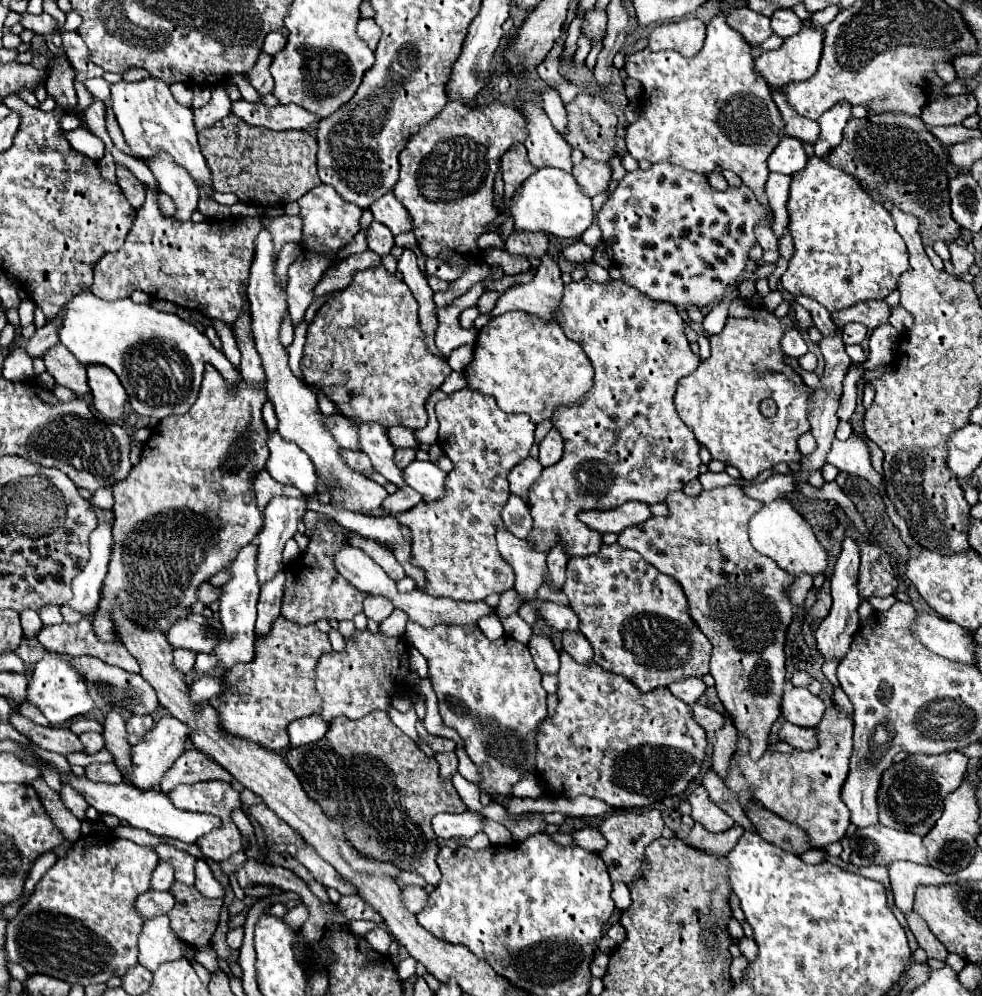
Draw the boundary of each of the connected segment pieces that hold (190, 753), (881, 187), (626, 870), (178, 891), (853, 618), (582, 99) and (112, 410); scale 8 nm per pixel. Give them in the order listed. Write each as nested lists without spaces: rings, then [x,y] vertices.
[[[196,748],[186,750],[170,768],[170,772],[166,772],[166,776],[162,778],[162,792],[178,786],[178,784],[196,784],[196,782],[206,782],[206,780],[226,780],[232,782],[232,776],[222,770],[220,764],[214,764],[214,760],[210,760],[206,754],[198,752]]]
[[[882,112],[848,120],[842,142],[830,152],[824,160],[850,174],[862,190],[872,190],[898,206],[902,212],[914,214],[920,222],[918,232],[924,246],[932,246],[938,240],[948,244],[960,236],[960,228],[950,214],[950,196],[946,190],[946,146],[942,146],[928,132],[926,124],[918,116],[908,116],[904,112]]]
[[[646,810],[642,814],[636,814],[636,812],[616,812],[612,816],[608,816],[602,826],[598,828],[604,838],[608,840],[608,846],[600,852],[602,860],[606,862],[608,866],[608,872],[610,872],[610,878],[612,882],[624,882],[624,884],[630,884],[636,880],[638,876],[638,866],[642,864],[644,860],[644,850],[646,846],[660,838],[662,836],[662,830],[664,830],[664,822],[662,822],[662,816],[658,810]]]
[[[174,882],[170,894],[176,898],[176,904],[168,914],[172,930],[192,948],[208,946],[216,932],[224,900],[204,898],[194,886],[182,882]]]
[[[846,538],[842,542],[842,552],[836,560],[836,568],[832,574],[832,608],[830,614],[824,618],[824,622],[818,626],[816,630],[816,646],[820,650],[820,654],[824,656],[824,660],[836,660],[840,662],[850,644],[852,644],[852,636],[858,630],[860,624],[860,616],[858,616],[858,604],[860,604],[860,596],[858,596],[858,564],[860,564],[860,556],[858,556],[858,548],[856,542],[852,538]]]
[[[578,94],[576,100],[566,106],[566,112],[568,112],[566,142],[572,148],[582,150],[582,154],[590,160],[596,160],[596,162],[610,160],[616,148],[616,124],[618,124],[618,118],[610,106],[610,100],[602,94],[596,94],[596,96]]]
[[[90,364],[86,370],[88,370],[88,386],[92,390],[96,410],[112,420],[122,418],[126,392],[118,376],[114,376],[114,372],[110,372],[110,368],[102,364]]]

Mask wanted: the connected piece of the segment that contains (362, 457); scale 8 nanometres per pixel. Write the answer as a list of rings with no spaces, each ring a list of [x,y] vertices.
[[[342,448],[342,460],[344,460],[346,464],[350,464],[356,472],[360,472],[360,474],[366,476],[366,478],[370,478],[370,474],[374,472],[374,466],[370,464],[370,458],[368,458],[364,452]]]

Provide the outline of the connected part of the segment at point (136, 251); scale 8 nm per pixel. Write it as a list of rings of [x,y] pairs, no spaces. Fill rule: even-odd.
[[[150,190],[146,194],[146,202],[144,206],[138,210],[136,214],[136,222],[134,228],[130,230],[130,234],[126,236],[124,246],[114,252],[114,254],[106,254],[94,268],[94,284],[92,284],[92,292],[96,296],[100,296],[102,300],[120,300],[120,298],[128,298],[134,290],[142,290],[146,294],[150,294],[152,298],[162,298],[168,302],[174,302],[190,312],[198,312],[202,316],[208,318],[216,318],[222,320],[226,324],[234,324],[240,312],[244,310],[246,304],[246,296],[244,296],[244,286],[248,284],[248,276],[250,276],[250,264],[254,260],[254,240],[258,236],[258,232],[262,228],[268,228],[268,232],[272,234],[272,242],[274,242],[274,252],[276,256],[280,254],[282,246],[288,242],[298,242],[298,236],[302,234],[302,220],[300,216],[278,216],[278,218],[264,217],[242,217],[230,220],[216,220],[212,222],[200,222],[194,224],[192,220],[188,220],[186,224],[178,224],[174,218],[164,218],[160,214],[160,208],[156,206],[158,200],[158,190]]]

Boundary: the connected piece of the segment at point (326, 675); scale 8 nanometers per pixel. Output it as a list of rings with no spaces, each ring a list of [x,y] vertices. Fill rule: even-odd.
[[[356,630],[356,636],[346,640],[346,654],[336,652],[332,656],[322,656],[316,668],[316,688],[324,700],[320,716],[328,722],[334,716],[358,720],[374,710],[386,710],[392,696],[398,692],[398,684],[404,686],[408,674],[408,648],[402,638]]]

